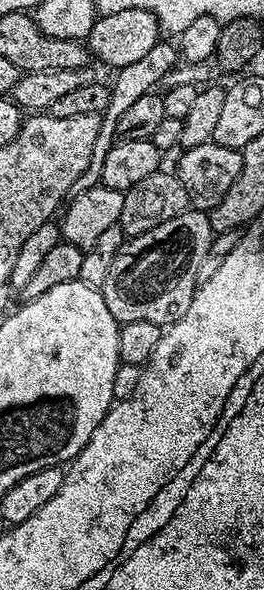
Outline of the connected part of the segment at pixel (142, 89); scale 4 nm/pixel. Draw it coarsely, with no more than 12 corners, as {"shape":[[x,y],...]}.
{"shape":[[160,40],[142,60],[110,79],[109,108],[88,167],[73,181],[79,194],[102,183],[117,141],[117,120],[179,66],[178,49]]}

